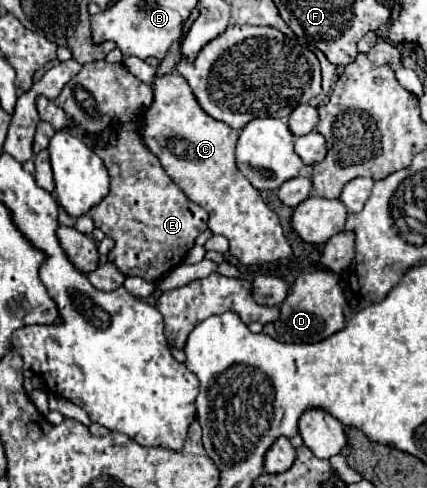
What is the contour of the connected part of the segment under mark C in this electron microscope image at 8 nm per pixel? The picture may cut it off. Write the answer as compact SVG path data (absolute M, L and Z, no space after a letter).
M165 75L155 79L153 83L153 103L141 113L141 139L145 147L161 161L161 167L167 175L183 189L183 193L197 205L201 205L209 213L207 229L213 235L223 235L229 239L229 251L243 265L261 265L269 261L277 261L291 255L291 245L283 235L279 217L265 205L261 193L239 173L235 167L235 143L239 133L227 127L221 121L209 117L197 103L191 93L191 87L181 75Z

